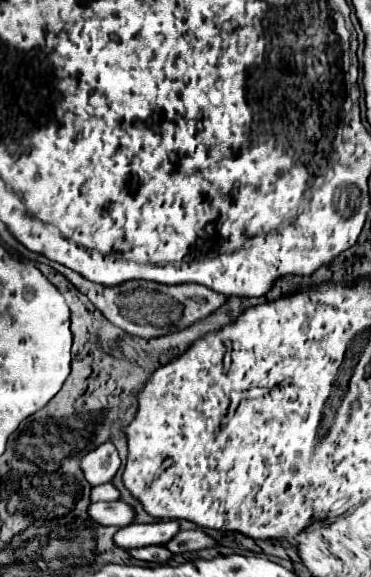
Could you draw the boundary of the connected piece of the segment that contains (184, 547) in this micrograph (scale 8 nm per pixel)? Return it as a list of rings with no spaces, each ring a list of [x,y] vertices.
[[[202,529],[180,531],[168,543],[164,543],[164,547],[168,547],[168,551],[172,551],[174,555],[180,555],[186,551],[200,551],[200,549],[206,549],[212,545],[216,545],[216,543]]]

